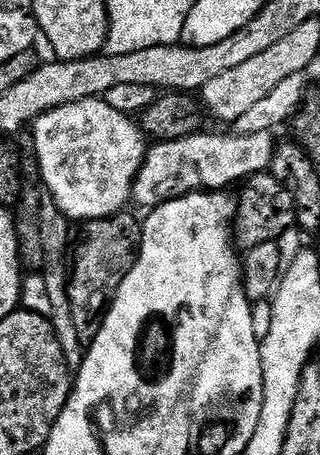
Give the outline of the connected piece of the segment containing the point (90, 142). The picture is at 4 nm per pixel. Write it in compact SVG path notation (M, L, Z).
M104 98L78 101L74 104L63 105L60 108L51 109L43 116L38 117L31 125L30 133L31 132L32 140L36 143L36 145L34 145L34 151L40 163L39 179L46 189L47 195L52 197L52 201L59 206L62 210L62 214L68 217L69 221L76 222L76 220L84 220L83 222L99 222L111 216L121 215L121 213L127 209L124 207L130 204L132 200L132 187L136 181L136 176L140 172L140 168L144 164L144 158L147 156L150 149L149 141L146 139L139 123L137 123L131 115L120 113L118 110L112 109Z

